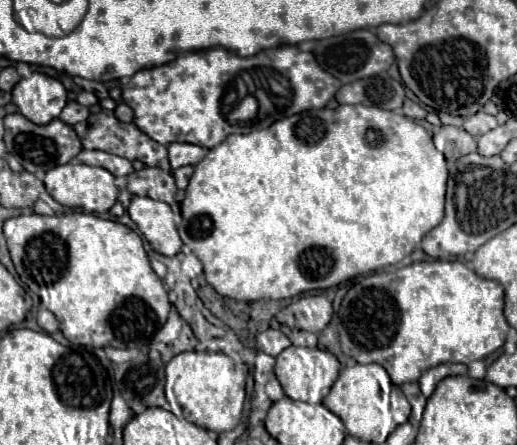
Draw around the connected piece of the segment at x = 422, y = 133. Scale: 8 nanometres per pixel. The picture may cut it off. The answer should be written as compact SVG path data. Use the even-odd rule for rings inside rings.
M337 106L335 110L307 110L295 116L287 116L277 120L265 130L249 132L249 134L231 134L219 146L211 148L207 156L195 166L195 172L185 190L185 200L181 202L181 224L179 236L183 244L203 262L207 282L221 294L233 300L283 300L293 298L309 290L325 290L333 288L357 274L369 274L381 270L385 266L401 262L413 248L421 242L421 238L433 230L443 220L443 204L445 204L445 182L447 182L447 164L445 156L433 148L433 140L427 130L413 122L411 118L389 112L373 106Z

